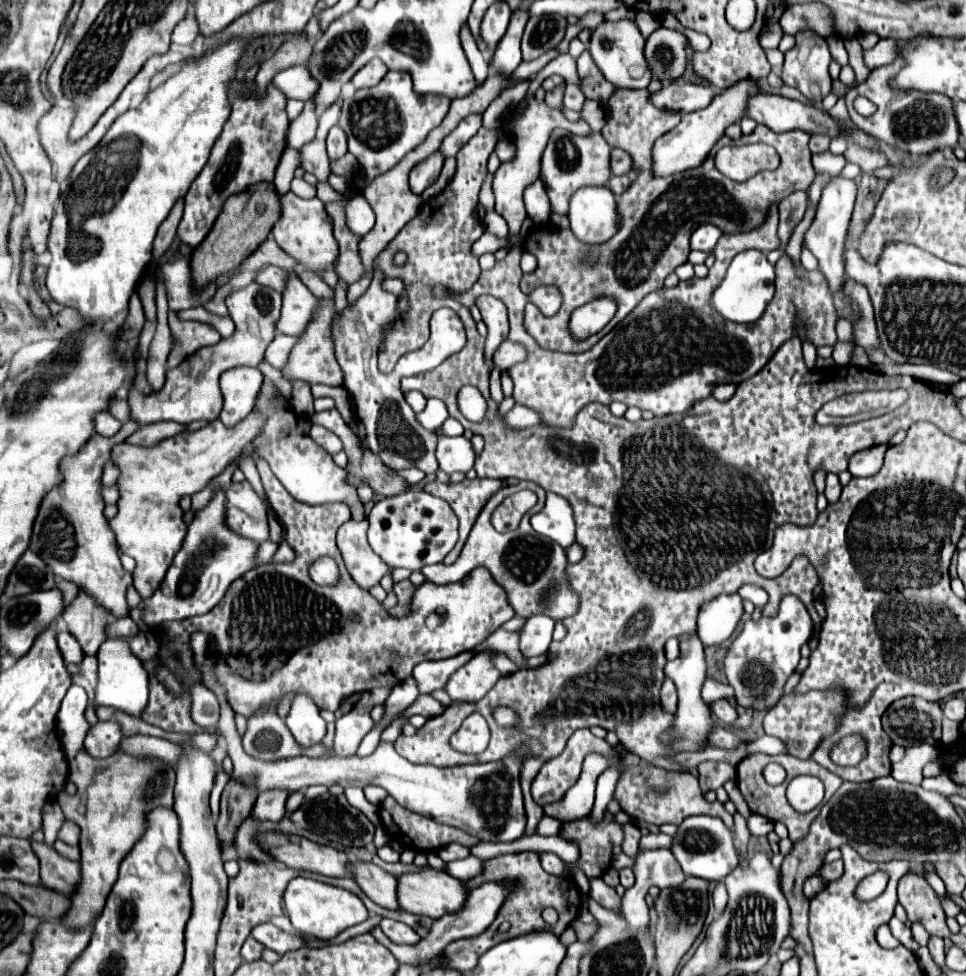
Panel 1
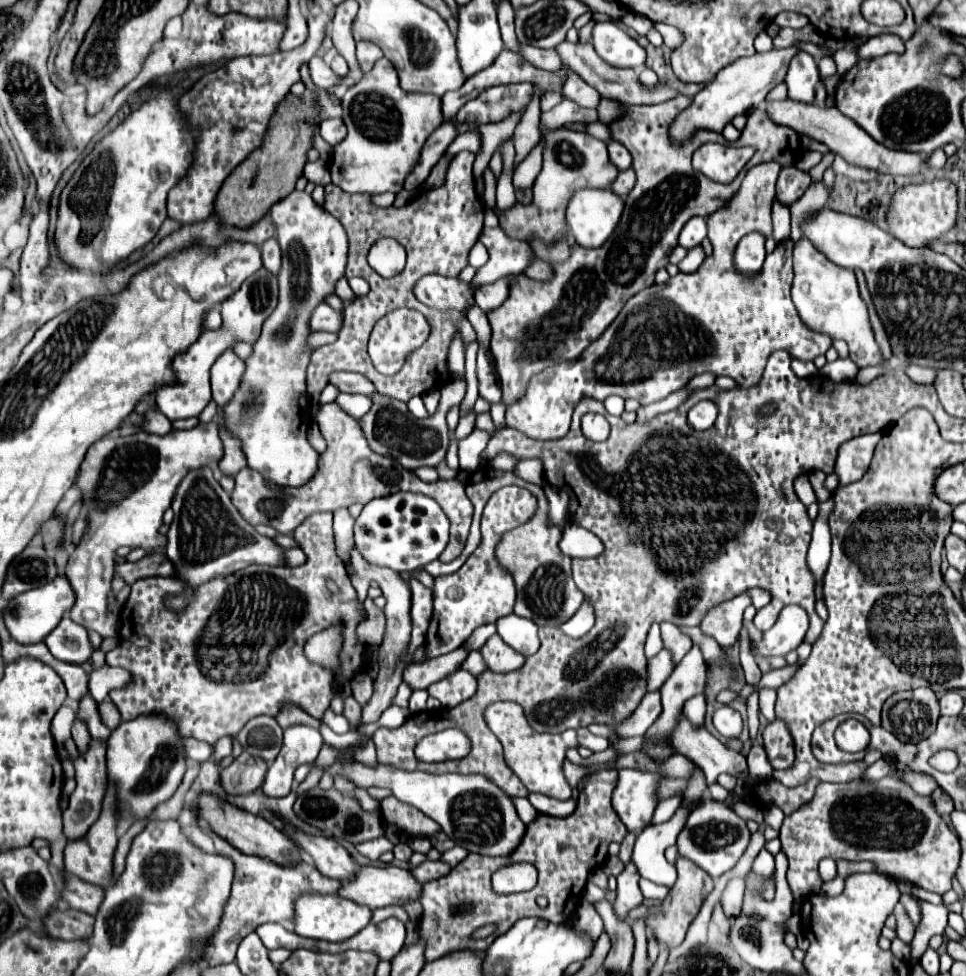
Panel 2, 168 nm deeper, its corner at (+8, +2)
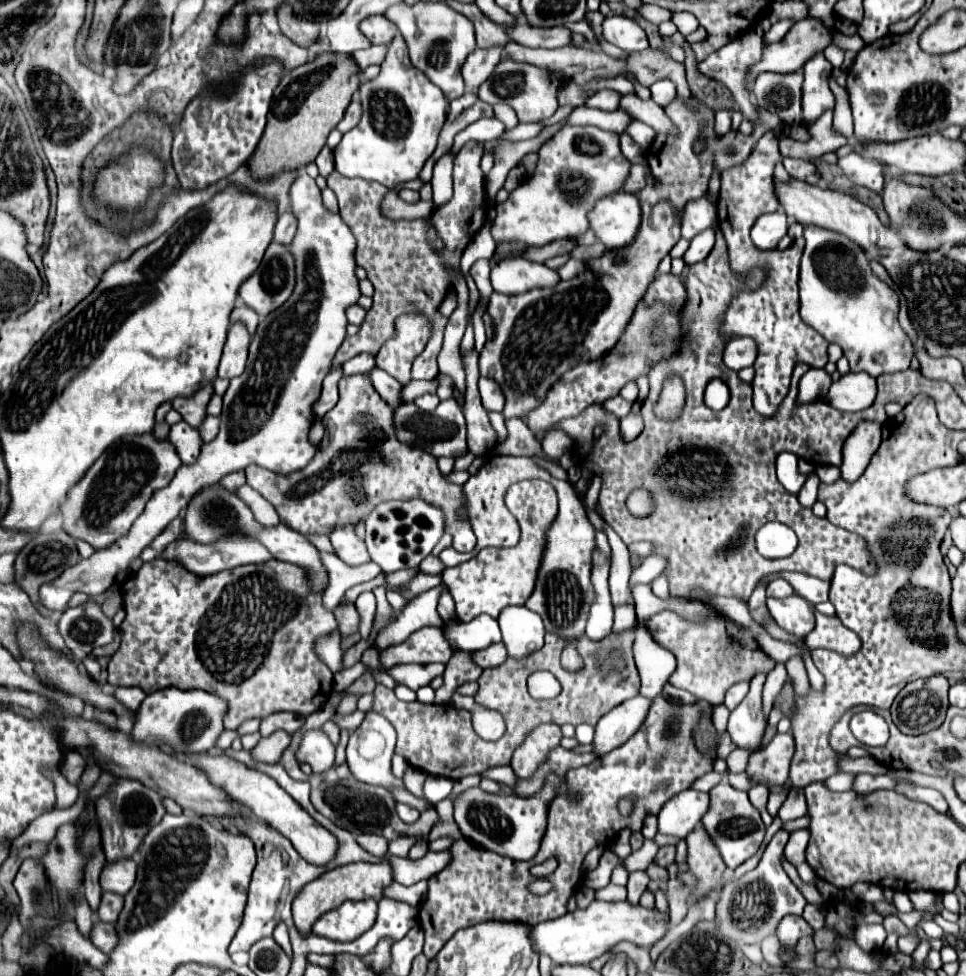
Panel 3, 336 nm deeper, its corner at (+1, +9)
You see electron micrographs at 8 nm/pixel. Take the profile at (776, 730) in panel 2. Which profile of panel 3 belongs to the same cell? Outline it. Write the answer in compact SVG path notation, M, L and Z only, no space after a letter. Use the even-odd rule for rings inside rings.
M777 734L765 748L749 756L747 776L753 784L785 784L789 780L789 764L795 752L795 740L787 734Z

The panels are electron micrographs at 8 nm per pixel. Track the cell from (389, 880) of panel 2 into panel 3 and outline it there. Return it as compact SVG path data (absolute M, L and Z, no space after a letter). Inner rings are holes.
M357 862L357 864L347 864L341 868L335 868L331 872L323 872L323 876L315 878L311 884L305 884L303 892L299 892L299 896L295 896L293 924L295 924L295 928L299 928L299 932L303 932L303 936L309 936L311 926L315 924L315 920L319 916L323 916L323 912L337 908L345 900L365 900L365 898L377 898L379 900L383 888L389 886L391 880L393 880L391 868L385 862L377 862L377 864Z

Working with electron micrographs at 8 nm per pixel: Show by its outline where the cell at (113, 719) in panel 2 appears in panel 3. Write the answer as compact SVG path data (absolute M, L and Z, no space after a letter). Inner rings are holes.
M117 688L115 696L129 710L137 710L145 698L145 692L143 692L143 688Z

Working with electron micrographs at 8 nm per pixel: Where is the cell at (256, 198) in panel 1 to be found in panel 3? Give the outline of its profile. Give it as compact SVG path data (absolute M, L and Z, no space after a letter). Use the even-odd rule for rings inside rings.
M321 52L315 60L285 72L273 94L267 128L251 158L253 176L267 178L313 162L325 146L329 132L341 122L351 96L359 88L359 76L361 70L353 56L341 52Z

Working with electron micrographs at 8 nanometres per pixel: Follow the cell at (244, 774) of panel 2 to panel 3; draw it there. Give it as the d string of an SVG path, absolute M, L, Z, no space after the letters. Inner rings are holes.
M275 732L267 738L263 738L253 750L253 758L259 760L259 762L269 762L269 764L275 764L279 762L283 750L289 746L291 742L291 736L287 736L287 732Z

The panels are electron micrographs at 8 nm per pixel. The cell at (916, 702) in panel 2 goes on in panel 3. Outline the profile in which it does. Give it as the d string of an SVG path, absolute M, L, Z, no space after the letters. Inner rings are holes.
M933 676L907 684L891 706L895 726L903 734L921 734L939 728L949 708L949 682L945 676Z

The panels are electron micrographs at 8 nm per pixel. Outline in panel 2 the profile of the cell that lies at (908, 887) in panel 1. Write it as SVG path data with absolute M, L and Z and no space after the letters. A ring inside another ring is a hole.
M902 893L902 895L900 895L900 903L904 905L904 909L906 909L906 913L908 913L910 921L918 927L920 919L922 919L922 913L920 913L920 901L918 901L918 897L914 897L912 893Z

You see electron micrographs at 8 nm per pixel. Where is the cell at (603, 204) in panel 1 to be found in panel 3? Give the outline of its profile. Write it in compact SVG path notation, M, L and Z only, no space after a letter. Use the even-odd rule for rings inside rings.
M617 192L595 204L589 214L591 230L597 240L611 248L625 248L635 240L635 232L641 224L639 200L633 194Z

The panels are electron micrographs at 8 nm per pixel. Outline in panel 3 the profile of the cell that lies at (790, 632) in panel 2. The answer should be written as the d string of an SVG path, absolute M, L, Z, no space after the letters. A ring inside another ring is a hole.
M799 594L767 598L767 608L772 618L779 620L779 626L797 638L805 638L815 628L815 608Z

